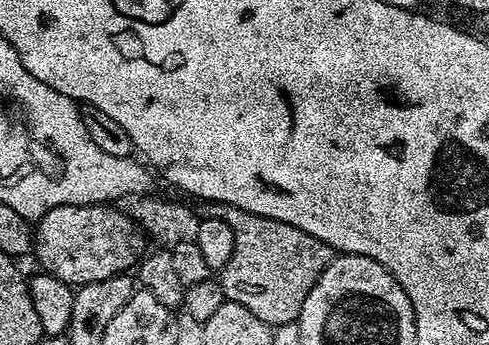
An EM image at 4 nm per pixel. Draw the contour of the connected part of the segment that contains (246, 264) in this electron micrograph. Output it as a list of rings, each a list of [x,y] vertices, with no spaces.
[[[211,204],[209,212],[233,226],[233,258],[229,258],[217,276],[224,297],[245,306],[245,310],[257,314],[257,318],[266,324],[296,323],[305,298],[309,298],[309,290],[313,290],[317,278],[321,278],[323,271],[331,265],[332,248],[321,242],[321,238],[297,230],[297,226],[228,204]]]

